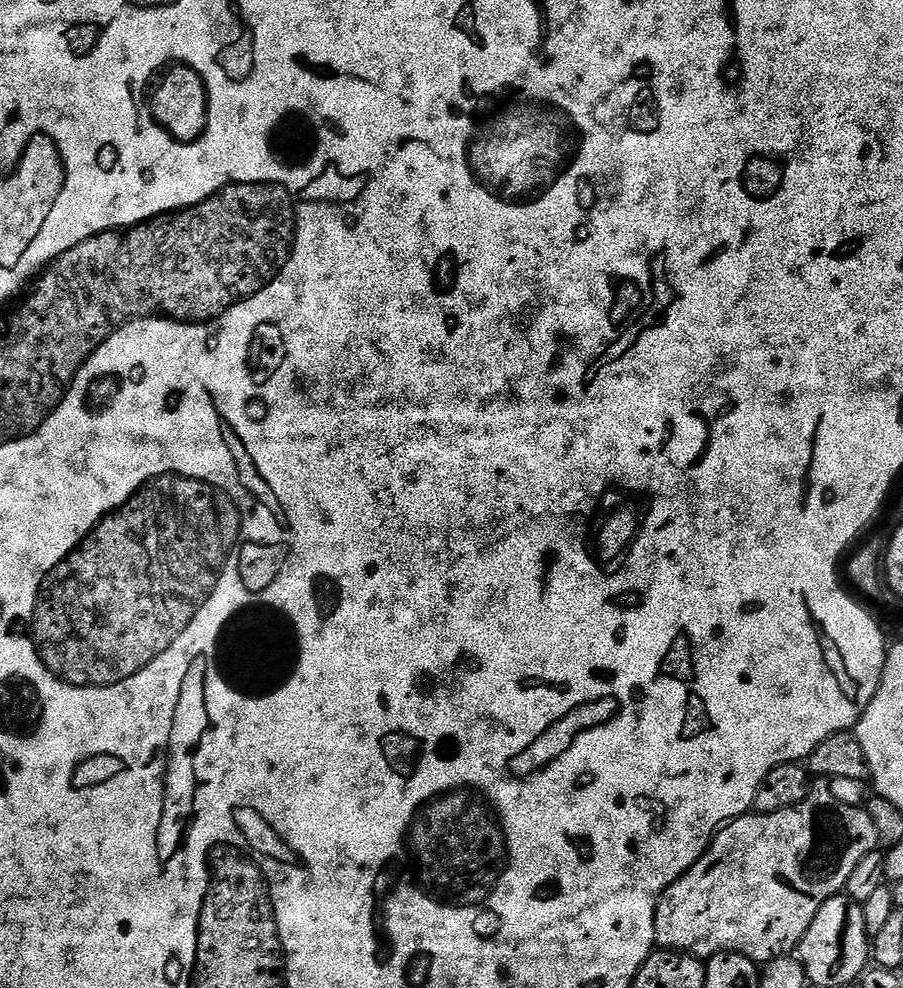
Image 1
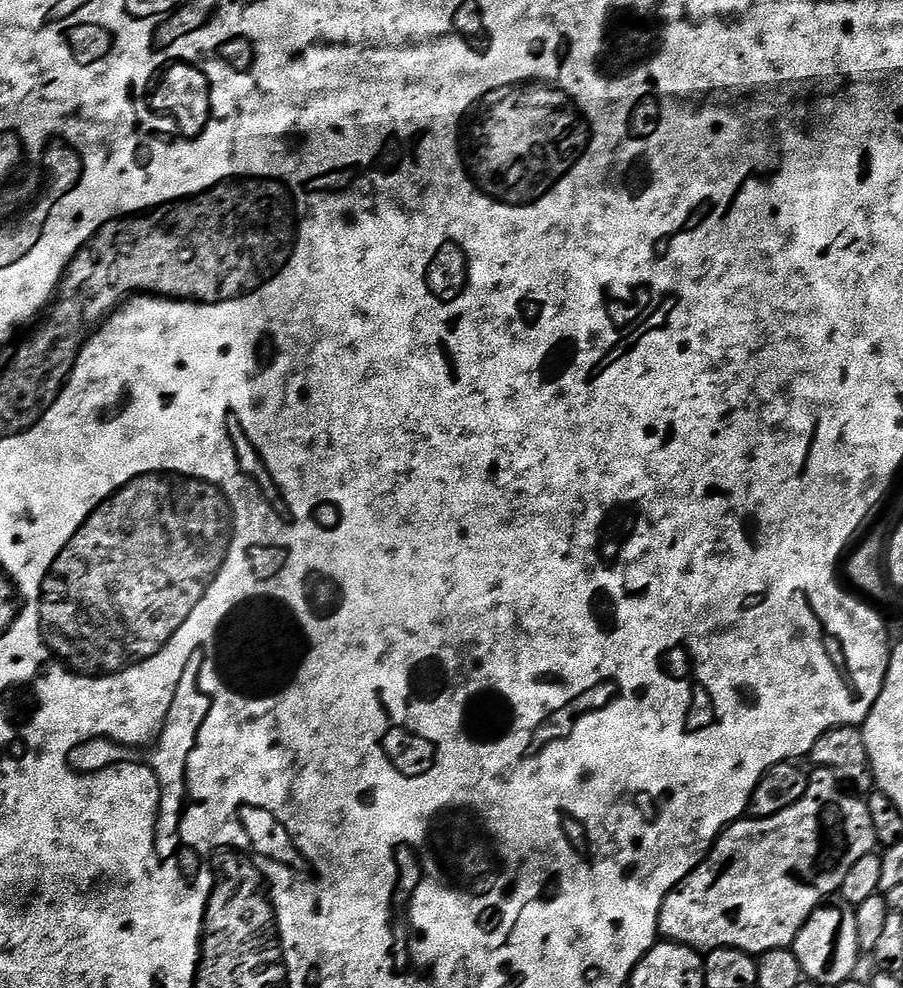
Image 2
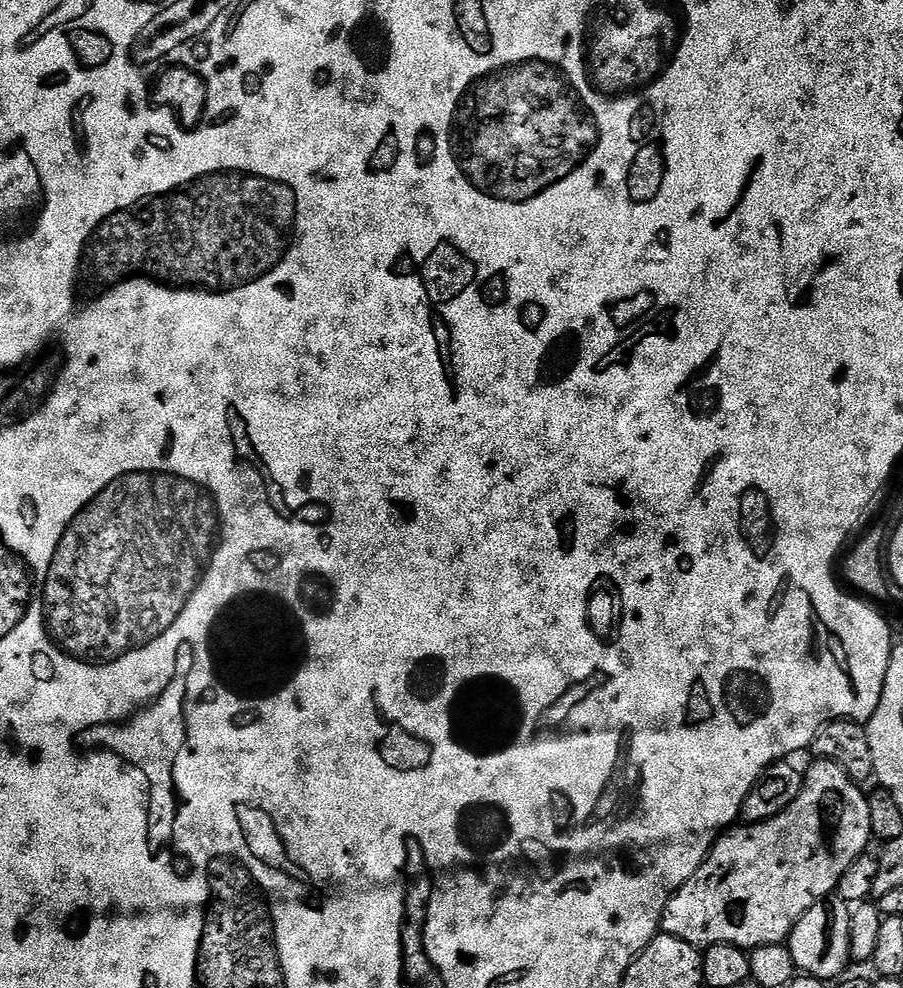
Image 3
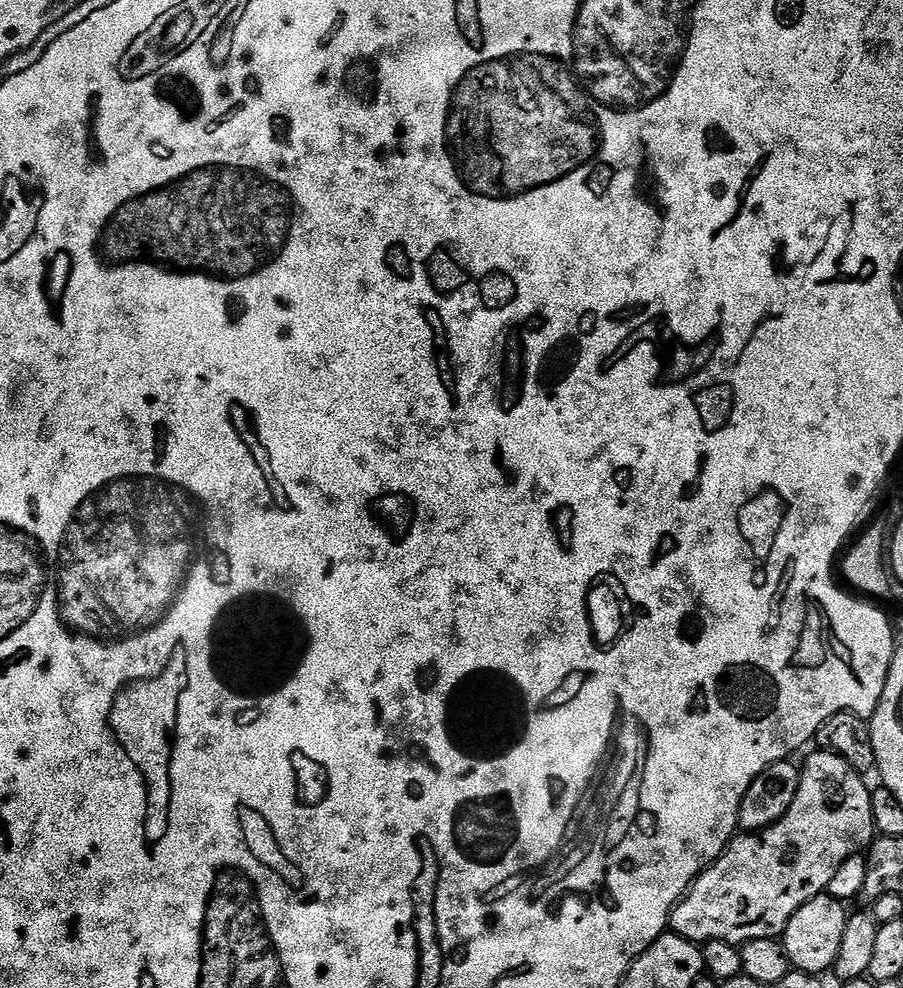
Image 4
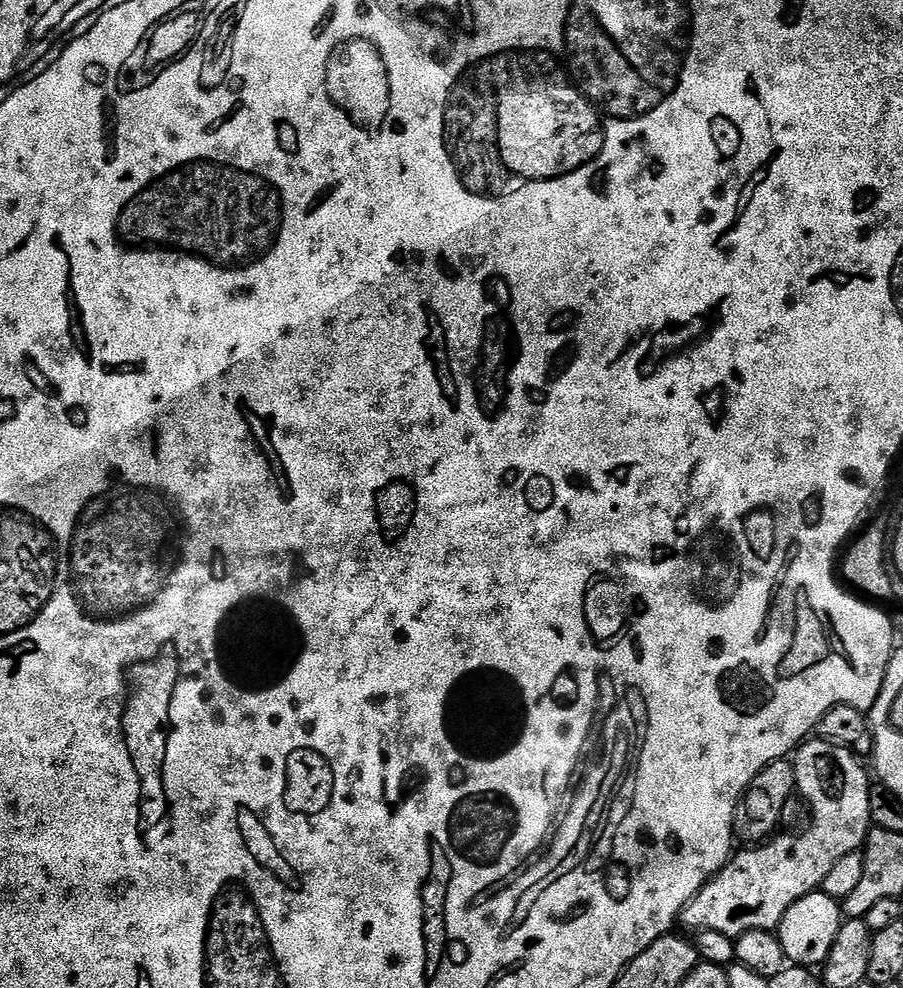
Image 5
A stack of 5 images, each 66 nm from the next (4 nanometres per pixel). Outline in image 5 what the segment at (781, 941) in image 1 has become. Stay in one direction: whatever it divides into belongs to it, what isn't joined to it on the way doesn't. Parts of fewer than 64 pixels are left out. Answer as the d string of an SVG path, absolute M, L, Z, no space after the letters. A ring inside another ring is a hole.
M809 738L796 749L794 753L794 763L796 766L796 792L801 796L806 803L812 807L812 821L809 822L808 828L804 828L801 832L792 832L789 836L780 836L776 834L767 842L761 843L759 846L748 846L743 850L745 852L737 851L729 860L728 865L722 869L717 876L713 876L711 880L705 884L704 889L699 892L692 901L687 904L680 912L679 923L685 924L686 927L692 928L696 932L705 932L706 930L718 930L718 934L726 934L730 937L741 936L746 934L746 930L766 930L771 932L779 929L782 918L786 914L786 910L798 902L798 898L802 898L806 894L817 891L823 885L826 874L830 874L830 869L841 858L846 858L846 854L854 854L863 849L864 843L868 841L868 833L872 831L874 825L870 818L870 794L868 793L870 787L870 779L868 780L868 772L863 768L861 757L856 756L850 750L846 750L842 746L834 746L830 742L821 740L819 738Z

